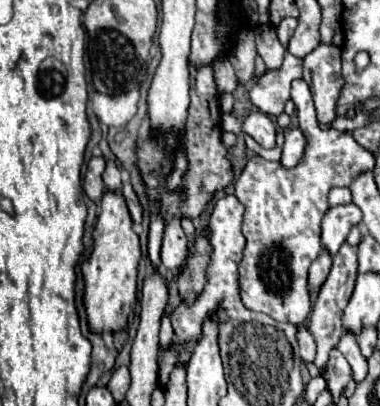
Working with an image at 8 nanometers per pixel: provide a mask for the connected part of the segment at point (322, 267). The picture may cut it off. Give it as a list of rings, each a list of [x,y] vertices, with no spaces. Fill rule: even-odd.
[[[323,250],[321,254],[319,254],[319,258],[311,264],[311,268],[309,268],[309,292],[311,292],[311,296],[315,296],[317,292],[319,292],[319,288],[321,288],[321,284],[327,280],[327,276],[329,276],[329,270],[331,270],[331,256]]]

